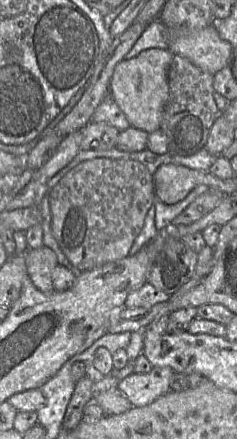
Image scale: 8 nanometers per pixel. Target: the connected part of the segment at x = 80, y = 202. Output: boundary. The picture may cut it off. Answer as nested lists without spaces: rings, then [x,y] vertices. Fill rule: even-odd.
[[[95,158],[64,175],[50,195],[51,229],[73,270],[88,271],[129,256],[154,198],[153,175],[136,160]]]

